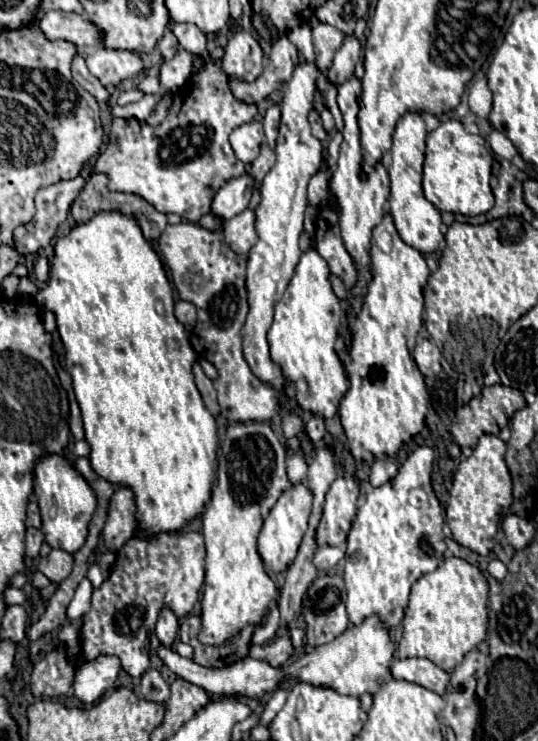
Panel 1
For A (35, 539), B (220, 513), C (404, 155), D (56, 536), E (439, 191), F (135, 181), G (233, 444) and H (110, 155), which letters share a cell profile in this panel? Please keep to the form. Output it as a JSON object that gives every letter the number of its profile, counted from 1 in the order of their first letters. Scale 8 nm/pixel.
{"A":1,"B":2,"C":3,"D":4,"E":5,"F":6,"G":2,"H":6}

